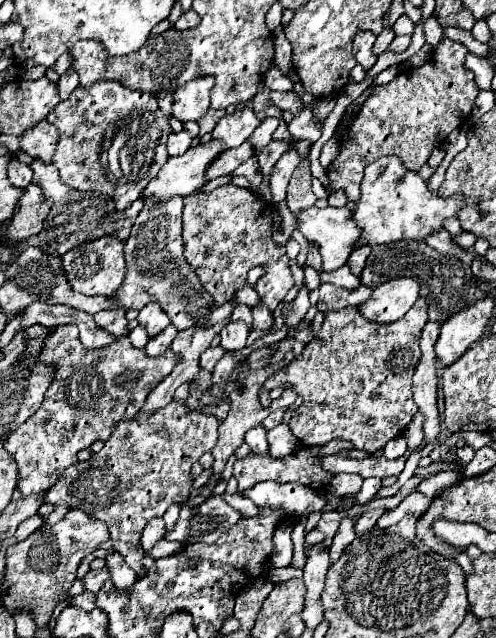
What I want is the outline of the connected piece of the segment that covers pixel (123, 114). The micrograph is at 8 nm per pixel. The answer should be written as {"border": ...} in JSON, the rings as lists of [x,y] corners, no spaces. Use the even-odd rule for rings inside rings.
{"border":[[[101,81],[87,89],[77,87],[69,99],[59,101],[51,109],[47,121],[53,123],[61,135],[57,155],[53,157],[53,163],[61,173],[61,181],[79,191],[105,193],[115,201],[117,209],[129,207],[141,195],[145,185],[159,173],[159,167],[163,167],[163,163],[169,159],[165,143],[171,127],[167,115],[157,105],[157,97],[149,95],[149,91],[127,89],[117,81]]]}

